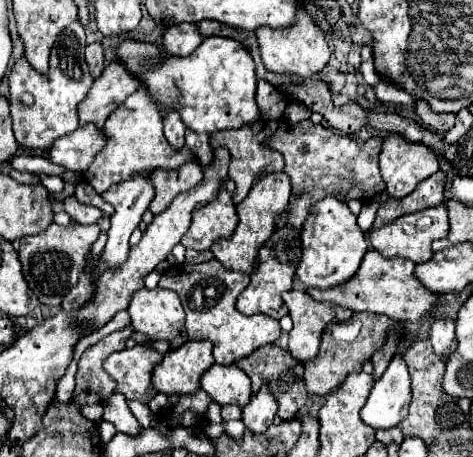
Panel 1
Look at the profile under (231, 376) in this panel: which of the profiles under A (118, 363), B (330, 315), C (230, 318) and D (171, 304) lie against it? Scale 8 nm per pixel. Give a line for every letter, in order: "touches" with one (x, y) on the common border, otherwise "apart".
A: apart
B: apart
C: touches (224, 364)
D: apart

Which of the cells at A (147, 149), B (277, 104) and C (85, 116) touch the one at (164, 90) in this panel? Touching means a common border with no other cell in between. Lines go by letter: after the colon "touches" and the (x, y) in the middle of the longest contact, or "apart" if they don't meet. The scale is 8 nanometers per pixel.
A: touches (152, 100)
B: touches (255, 98)
C: touches (130, 73)

